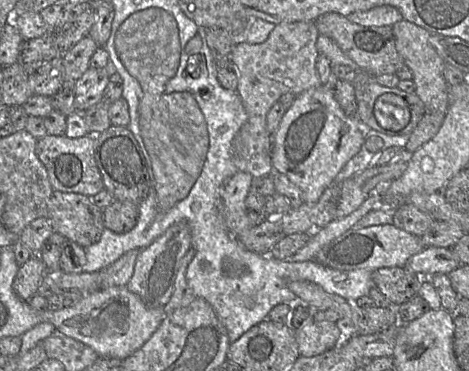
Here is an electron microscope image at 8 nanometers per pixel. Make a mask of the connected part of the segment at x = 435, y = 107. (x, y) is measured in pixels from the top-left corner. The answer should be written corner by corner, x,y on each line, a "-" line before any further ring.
401,20
392,26
395,36
396,49
412,74
415,93
425,106
423,118
408,135
408,142
404,147
406,155
411,155
423,144
432,139
439,131
449,107
448,85
443,77
445,62
439,57
429,42
431,33
406,20

